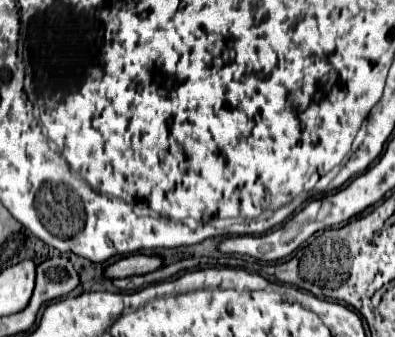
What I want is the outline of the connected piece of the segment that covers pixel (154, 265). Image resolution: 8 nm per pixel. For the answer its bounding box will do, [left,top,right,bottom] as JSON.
[106,255,162,277]

